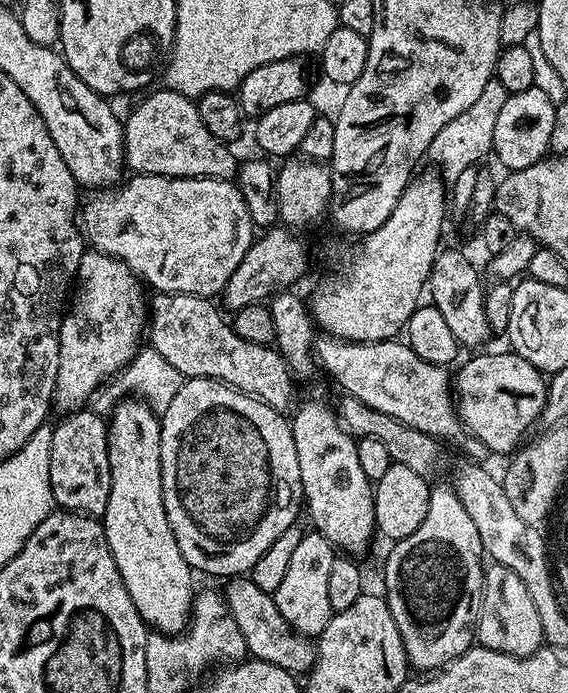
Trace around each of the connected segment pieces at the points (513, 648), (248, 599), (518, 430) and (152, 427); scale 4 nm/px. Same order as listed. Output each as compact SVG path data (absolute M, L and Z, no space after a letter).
M495 562L485 569L484 601L481 604L476 638L483 647L514 657L532 656L544 642L544 628L526 586L518 574Z
M244 574L231 577L225 584L228 585L223 585L222 588L224 601L228 603L230 614L234 614L234 622L238 622L238 630L242 630L242 638L246 638L248 656L257 660L265 660L293 674L311 672L316 664L316 644L311 639L301 636L291 624L286 622L286 618L282 618L282 614L276 605L275 595L266 590L261 590L259 586L254 586L252 579Z
M503 350L504 352L488 352L485 356L472 354L464 365L459 365L460 373L454 376L454 399L458 405L458 415L461 424L475 439L484 445L489 453L508 452L512 454L517 451L520 439L524 431L531 426L535 420L539 421L544 415L544 403L548 398L548 385L545 373L538 371L526 358L522 358L517 352Z
M125 398L112 409L108 420L108 453L110 454L110 502L102 523L106 530L106 542L114 554L118 574L126 582L126 590L149 629L165 634L179 634L188 626L192 615L193 569L188 567L182 550L170 530L162 498L162 466L160 465L160 421L161 417L150 410L150 406L139 398Z

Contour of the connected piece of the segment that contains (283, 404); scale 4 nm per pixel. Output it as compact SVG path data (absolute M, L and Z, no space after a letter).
M178 292L156 294L153 297L150 300L150 315L146 320L147 343L154 350L158 350L158 354L162 354L162 358L166 358L166 362L170 362L170 366L174 366L174 370L178 370L181 377L221 380L223 384L258 398L272 408L288 410L293 407L294 377L275 347L238 338L231 323L220 317L221 309L216 309L212 305L215 303L207 296L191 296Z

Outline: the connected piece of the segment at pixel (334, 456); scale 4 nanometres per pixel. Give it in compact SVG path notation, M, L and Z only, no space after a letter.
M308 400L300 409L298 408L291 413L290 423L294 434L300 481L304 487L302 500L306 505L306 516L308 512L309 518L312 519L311 527L321 532L332 543L333 549L353 558L360 558L360 555L371 546L372 536L377 535L373 481L368 480L366 473L362 471L362 465L358 462L356 440L341 426L333 405L331 408L320 400Z

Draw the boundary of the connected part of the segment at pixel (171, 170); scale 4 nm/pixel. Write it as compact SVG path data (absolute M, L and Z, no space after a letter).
M159 90L146 97L124 120L124 155L127 167L136 174L166 177L212 177L233 181L239 171L231 148L225 141L214 137L202 123L196 103L191 97L177 92Z

